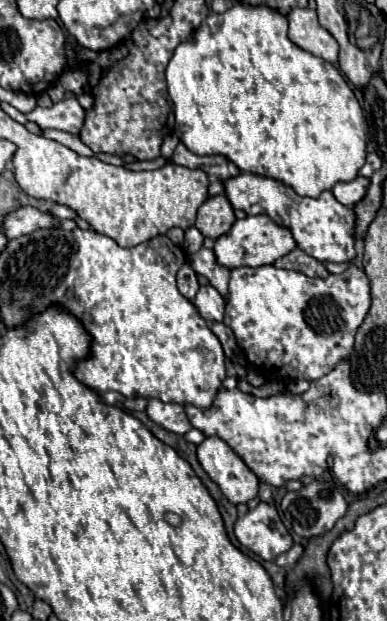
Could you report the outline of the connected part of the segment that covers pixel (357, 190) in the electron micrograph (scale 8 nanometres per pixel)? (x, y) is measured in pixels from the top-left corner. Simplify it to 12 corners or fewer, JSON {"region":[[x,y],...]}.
{"region":[[370,178],[334,184],[332,194],[352,208],[364,198]]}

